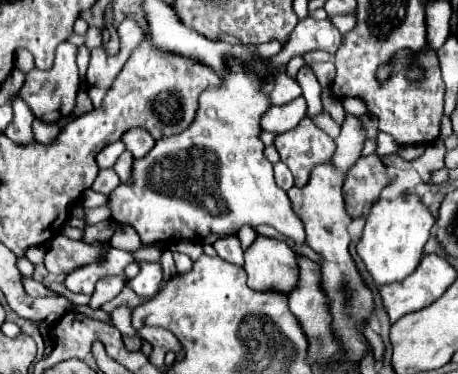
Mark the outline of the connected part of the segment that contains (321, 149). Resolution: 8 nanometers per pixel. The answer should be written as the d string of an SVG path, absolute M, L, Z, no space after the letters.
M310 118L300 120L294 130L278 134L274 146L280 154L280 160L290 168L298 188L308 184L314 166L330 164L332 154L336 152L336 142L324 134Z

